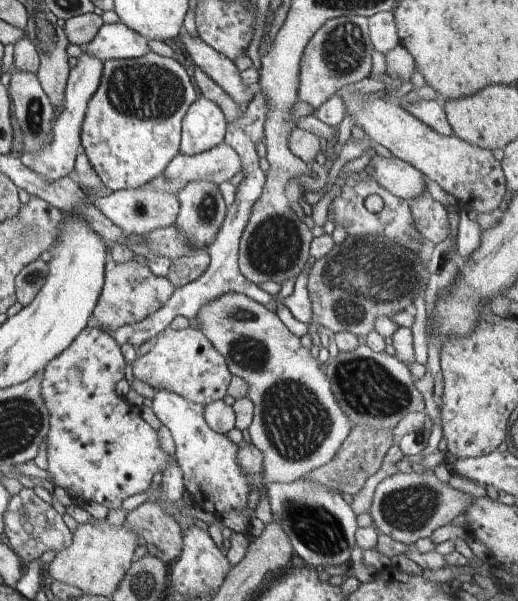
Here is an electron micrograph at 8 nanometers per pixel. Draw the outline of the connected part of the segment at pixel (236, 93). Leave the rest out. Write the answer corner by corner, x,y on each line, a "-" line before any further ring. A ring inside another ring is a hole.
184,30
180,34
180,40
196,67
200,67
215,80
239,105
244,102
249,104
256,89
244,84
233,60
213,49
200,37
191,36

